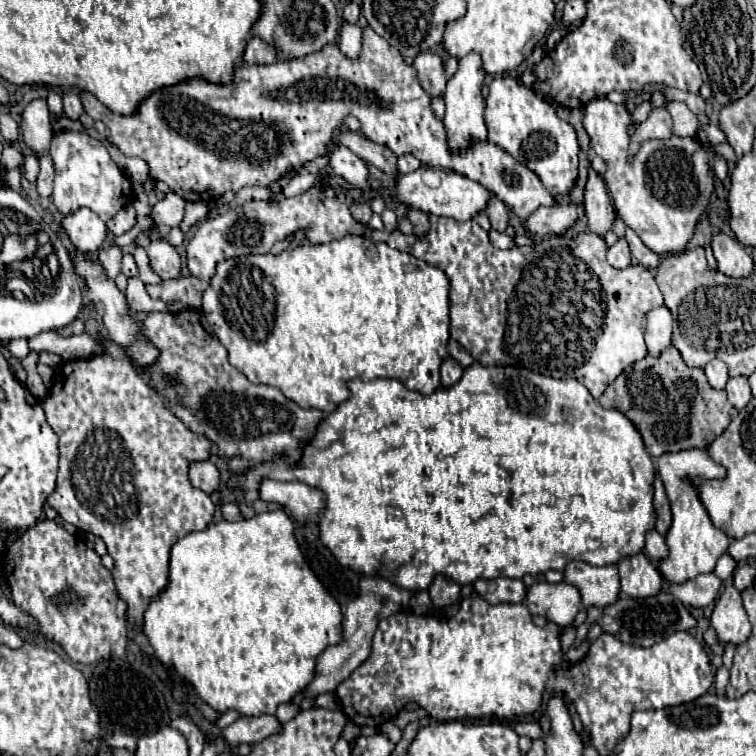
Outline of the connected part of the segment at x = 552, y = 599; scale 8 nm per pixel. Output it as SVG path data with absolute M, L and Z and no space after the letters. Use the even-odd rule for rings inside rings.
M536 582L526 594L526 606L532 614L540 614L564 628L574 624L582 606L582 598L578 588L568 582Z

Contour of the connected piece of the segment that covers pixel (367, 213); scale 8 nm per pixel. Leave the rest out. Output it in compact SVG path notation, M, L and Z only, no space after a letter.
M354 202L354 204L350 206L350 212L352 212L352 216L354 216L358 222L364 222L364 224L368 224L368 220L370 220L370 216L372 216L372 210L370 210L370 206L368 206L366 202Z

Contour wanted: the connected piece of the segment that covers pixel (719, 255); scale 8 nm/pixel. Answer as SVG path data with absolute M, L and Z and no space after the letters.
M718 232L712 236L712 250L718 262L718 270L724 272L726 276L742 278L742 276L748 276L754 268L754 262L746 254L744 246L736 238L724 232Z

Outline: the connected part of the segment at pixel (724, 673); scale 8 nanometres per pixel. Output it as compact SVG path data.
M724 666L718 669L714 682L716 694L720 696L725 695L726 686L729 682L729 676L729 672L726 670Z

